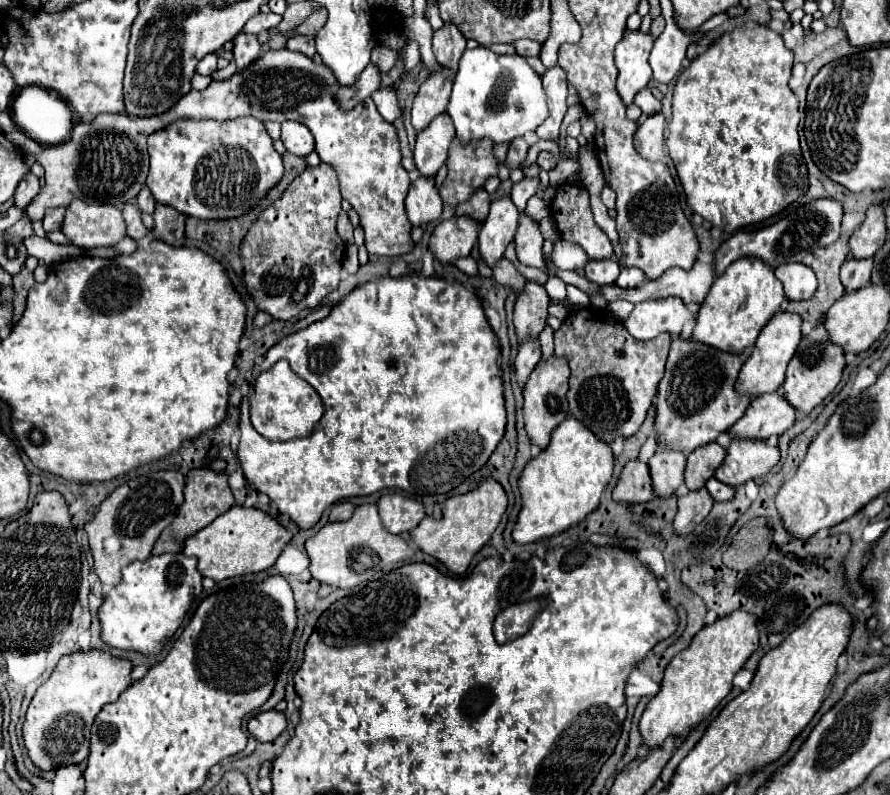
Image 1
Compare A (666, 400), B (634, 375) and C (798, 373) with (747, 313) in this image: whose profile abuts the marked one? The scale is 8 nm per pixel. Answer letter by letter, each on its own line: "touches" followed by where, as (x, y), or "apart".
A: touches (719, 348)
B: apart
C: apart

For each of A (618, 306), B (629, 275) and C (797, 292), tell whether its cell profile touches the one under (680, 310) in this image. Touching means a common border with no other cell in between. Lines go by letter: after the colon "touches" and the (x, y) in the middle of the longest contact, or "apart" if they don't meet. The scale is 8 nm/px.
A: touches (630, 313)
B: apart
C: apart

